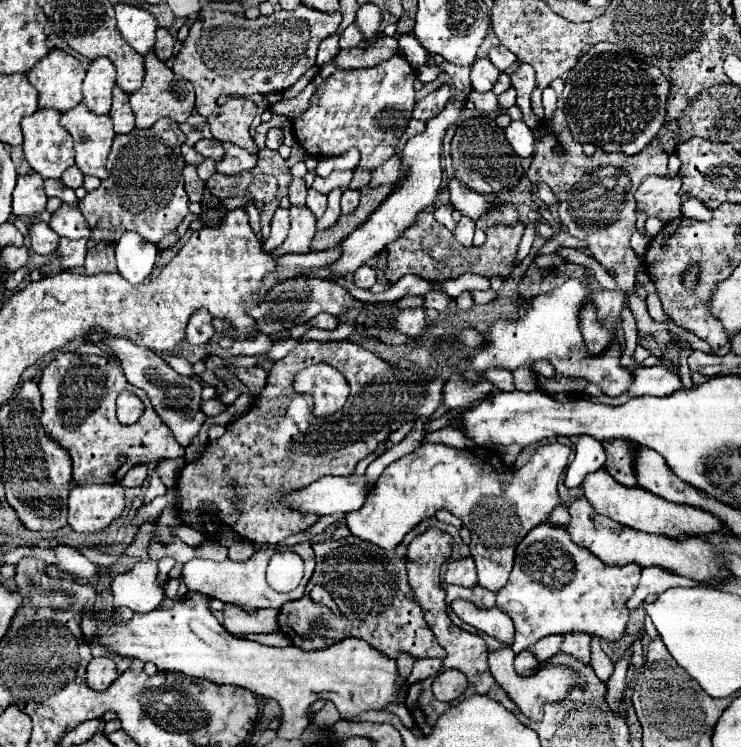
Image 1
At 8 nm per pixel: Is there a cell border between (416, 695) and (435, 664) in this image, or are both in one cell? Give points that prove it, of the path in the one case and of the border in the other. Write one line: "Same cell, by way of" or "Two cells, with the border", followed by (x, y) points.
Two cells, with the border (408, 686), (413, 685), (413, 683), (417, 683), (417, 681), (424, 681), (425, 679), (427, 679), (427, 677), (434, 676)

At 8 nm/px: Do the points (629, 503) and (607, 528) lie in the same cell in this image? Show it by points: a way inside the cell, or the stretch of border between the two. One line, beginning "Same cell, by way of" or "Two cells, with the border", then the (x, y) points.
Two cells, with the border (582, 496), (585, 496), (601, 515), (606, 515), (613, 519), (613, 521), (617, 521), (617, 523), (626, 525), (631, 529), (680, 540), (700, 536)

